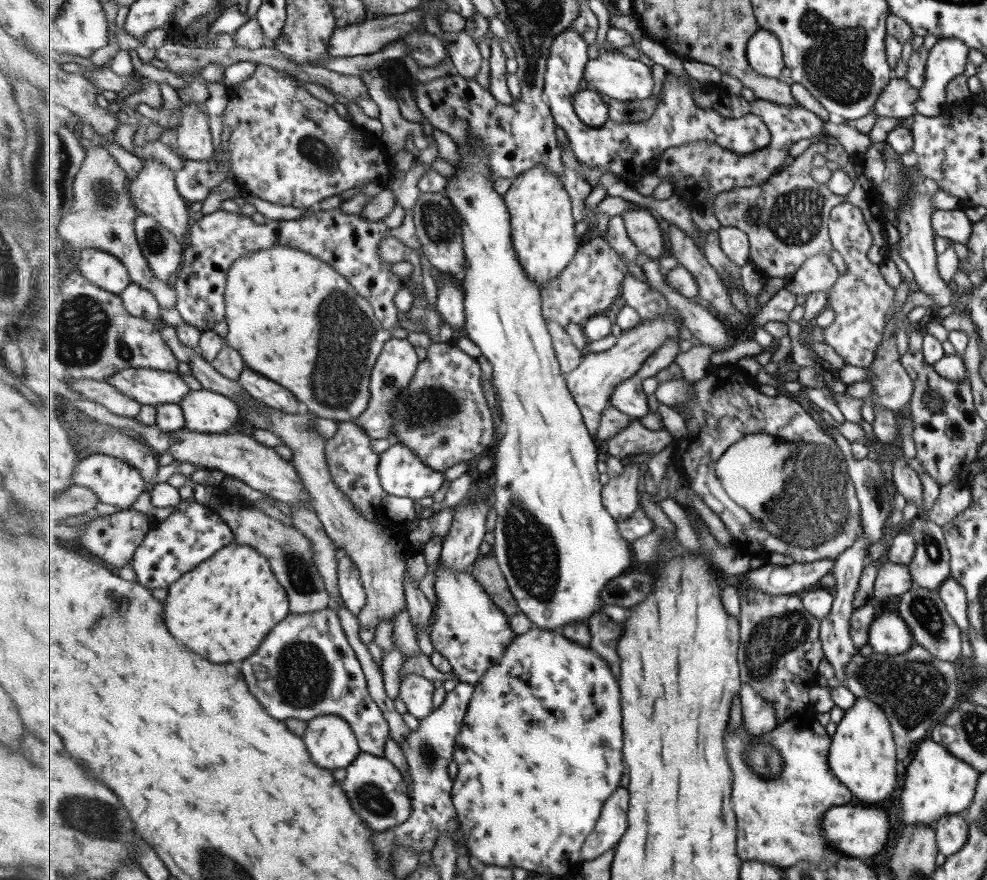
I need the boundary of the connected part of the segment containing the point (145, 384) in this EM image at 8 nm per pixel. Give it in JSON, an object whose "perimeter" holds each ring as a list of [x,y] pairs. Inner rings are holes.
{"perimeter":[[[128,368],[106,381],[141,404],[151,404],[153,407],[180,404],[192,391],[181,374],[150,368]]]}

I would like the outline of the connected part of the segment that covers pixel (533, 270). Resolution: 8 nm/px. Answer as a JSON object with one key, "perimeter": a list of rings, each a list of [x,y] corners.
{"perimeter":[[[535,165],[517,177],[504,196],[511,213],[514,247],[525,272],[543,288],[561,275],[577,255],[573,204],[563,181],[547,165]]]}

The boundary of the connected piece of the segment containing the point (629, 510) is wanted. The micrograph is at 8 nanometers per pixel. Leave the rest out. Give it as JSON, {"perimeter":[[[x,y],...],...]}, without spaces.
{"perimeter":[[[641,462],[627,464],[624,473],[613,477],[603,488],[603,504],[617,521],[629,519],[639,508],[639,476],[641,476]]]}

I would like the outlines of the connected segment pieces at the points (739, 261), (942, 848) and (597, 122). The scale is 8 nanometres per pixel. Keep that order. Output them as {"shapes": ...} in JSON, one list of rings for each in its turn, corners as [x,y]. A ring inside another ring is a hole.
{"shapes":[[[[735,226],[722,227],[719,232],[720,248],[732,265],[744,267],[752,260],[752,250],[749,235]]],[[[960,813],[940,816],[933,827],[938,852],[945,857],[957,852],[968,838],[968,822]]],[[[592,89],[581,90],[574,99],[579,118],[594,129],[602,127],[610,119],[610,105],[601,100],[601,94]]]]}

